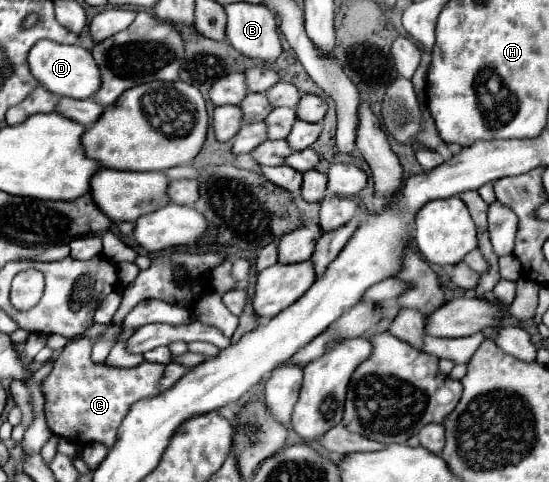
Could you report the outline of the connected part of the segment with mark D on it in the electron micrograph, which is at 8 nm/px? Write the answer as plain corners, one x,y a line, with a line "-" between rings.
41,40
29,52
29,66
31,66
31,74
45,88
49,88
49,92
53,92
57,96
85,100
85,98
95,96
97,90
101,88
99,66
95,64
91,52
81,48
81,46
77,46
77,44
67,46
67,44
57,44
57,42

